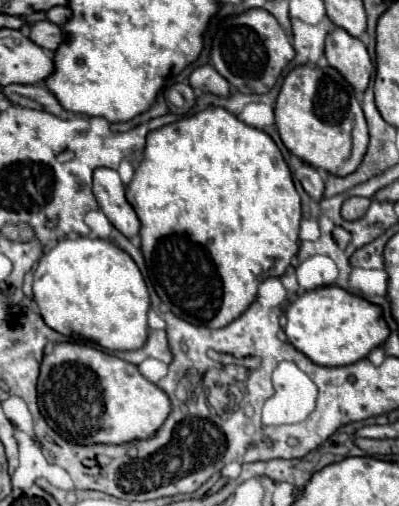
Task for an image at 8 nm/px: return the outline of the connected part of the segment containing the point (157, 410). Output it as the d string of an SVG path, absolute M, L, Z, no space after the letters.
M59 342L51 354L45 354L37 394L45 422L71 444L127 444L131 440L149 440L171 412L169 396L141 376L135 364L82 342Z

